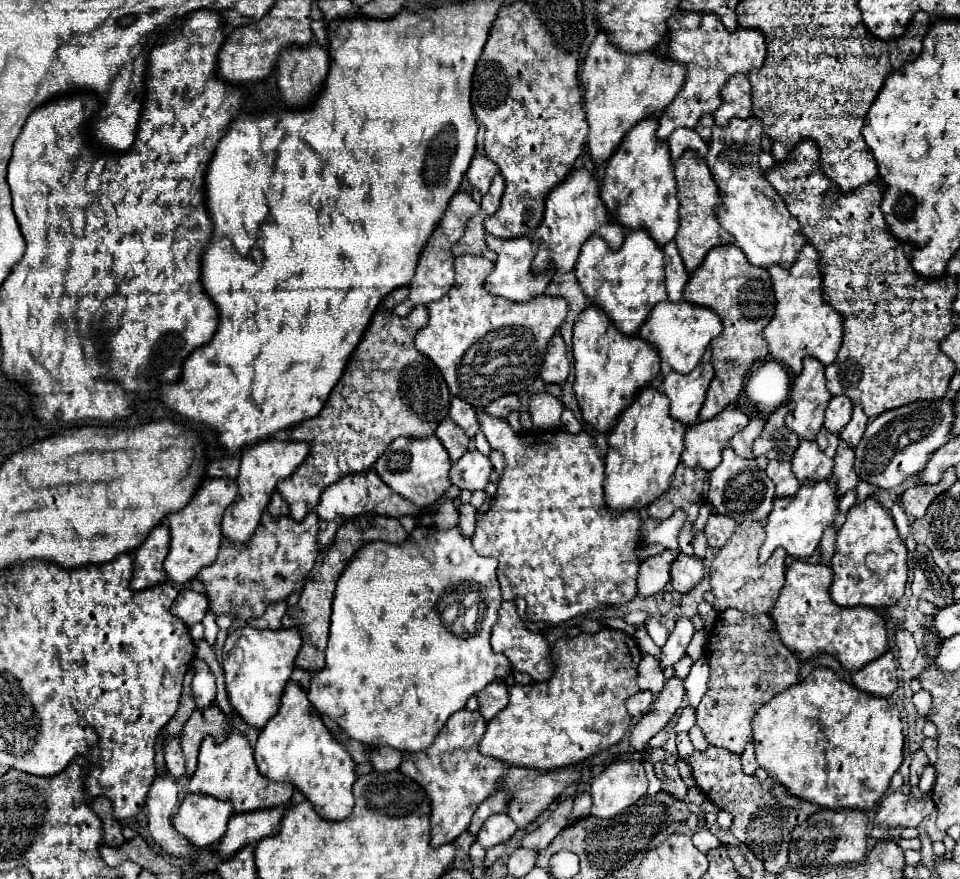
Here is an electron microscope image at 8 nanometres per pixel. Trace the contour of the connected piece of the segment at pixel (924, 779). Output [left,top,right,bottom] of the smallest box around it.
[919,766,935,794]

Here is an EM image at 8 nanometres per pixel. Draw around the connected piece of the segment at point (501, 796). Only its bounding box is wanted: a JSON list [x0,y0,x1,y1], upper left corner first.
[469,792,507,836]

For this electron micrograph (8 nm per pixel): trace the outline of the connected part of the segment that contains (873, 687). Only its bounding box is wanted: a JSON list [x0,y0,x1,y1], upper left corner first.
[853,652,897,698]

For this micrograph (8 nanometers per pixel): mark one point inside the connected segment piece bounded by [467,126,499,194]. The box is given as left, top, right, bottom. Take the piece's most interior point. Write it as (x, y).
(481, 172)

